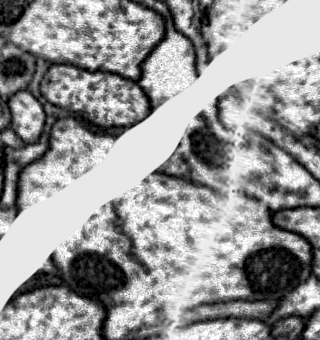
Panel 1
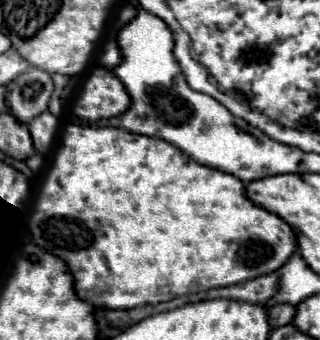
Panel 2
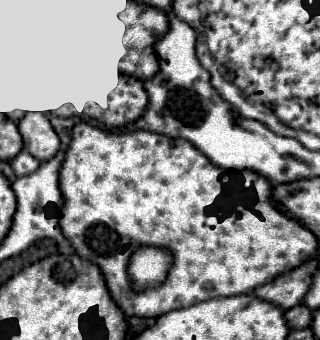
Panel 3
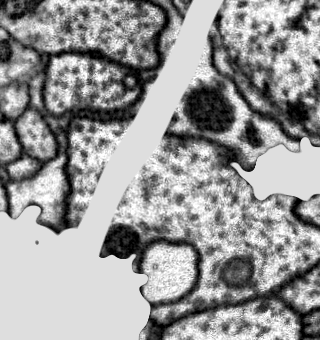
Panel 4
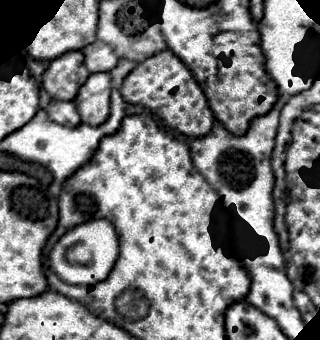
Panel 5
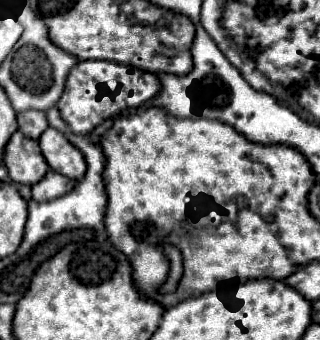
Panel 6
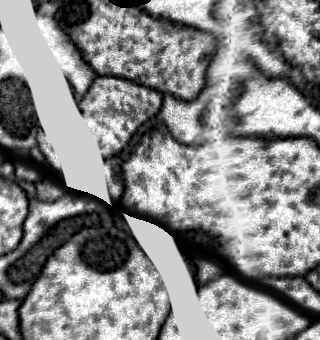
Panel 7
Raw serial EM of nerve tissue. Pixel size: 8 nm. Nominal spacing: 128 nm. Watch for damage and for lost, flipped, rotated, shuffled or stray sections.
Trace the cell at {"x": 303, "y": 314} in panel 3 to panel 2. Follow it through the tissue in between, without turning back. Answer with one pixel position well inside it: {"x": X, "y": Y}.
{"x": 281, "y": 315}

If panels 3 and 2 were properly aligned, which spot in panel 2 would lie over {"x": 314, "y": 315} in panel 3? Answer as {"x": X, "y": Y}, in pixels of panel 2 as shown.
{"x": 308, "y": 312}

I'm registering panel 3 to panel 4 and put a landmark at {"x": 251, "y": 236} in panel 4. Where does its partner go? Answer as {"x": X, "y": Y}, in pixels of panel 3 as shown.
{"x": 239, "y": 230}

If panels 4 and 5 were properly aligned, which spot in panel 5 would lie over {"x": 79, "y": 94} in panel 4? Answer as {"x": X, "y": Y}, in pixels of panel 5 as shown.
{"x": 154, "y": 92}

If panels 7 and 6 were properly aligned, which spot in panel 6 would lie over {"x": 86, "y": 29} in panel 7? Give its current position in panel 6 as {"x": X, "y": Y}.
{"x": 79, "y": 11}

